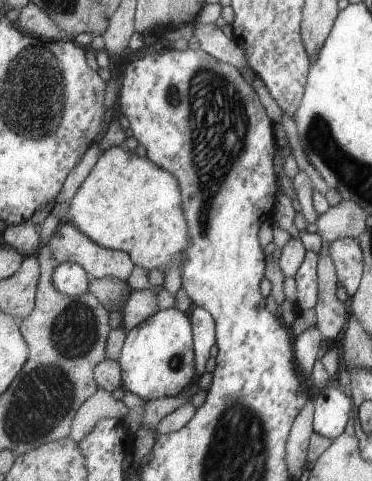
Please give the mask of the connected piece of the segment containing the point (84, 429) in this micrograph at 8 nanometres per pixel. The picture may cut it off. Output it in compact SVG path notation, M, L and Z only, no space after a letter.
M98 390L80 409L72 422L70 437L80 443L102 418L118 418L124 420L130 409L120 401L114 402L112 394L106 390Z

